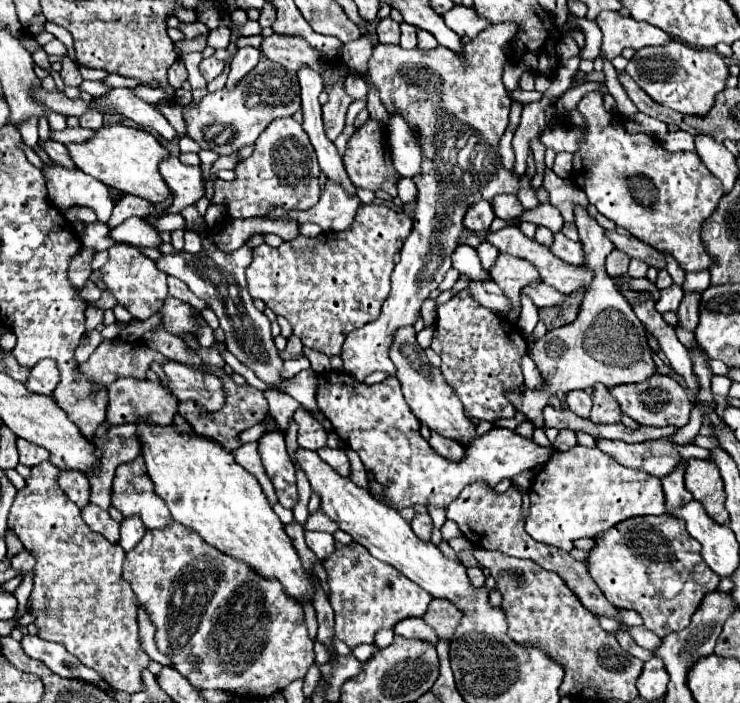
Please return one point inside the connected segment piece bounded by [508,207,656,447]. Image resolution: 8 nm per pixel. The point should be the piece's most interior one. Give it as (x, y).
(606, 344)

